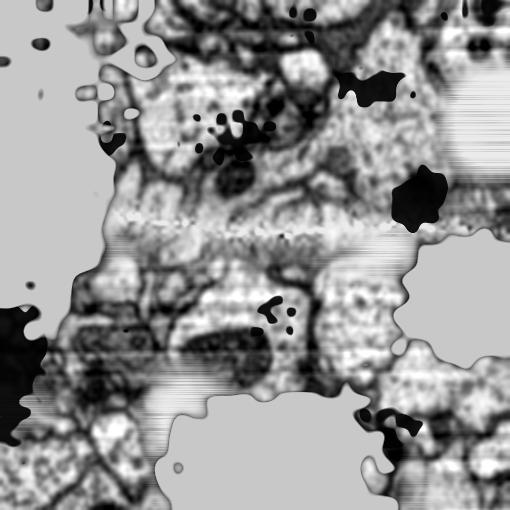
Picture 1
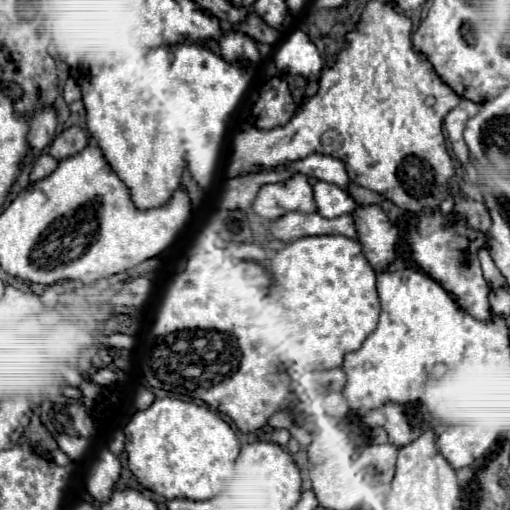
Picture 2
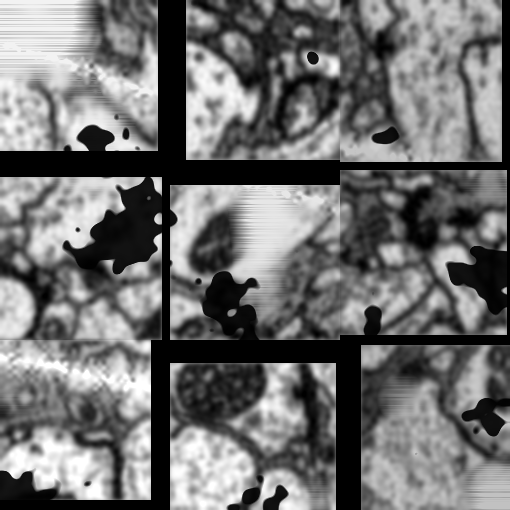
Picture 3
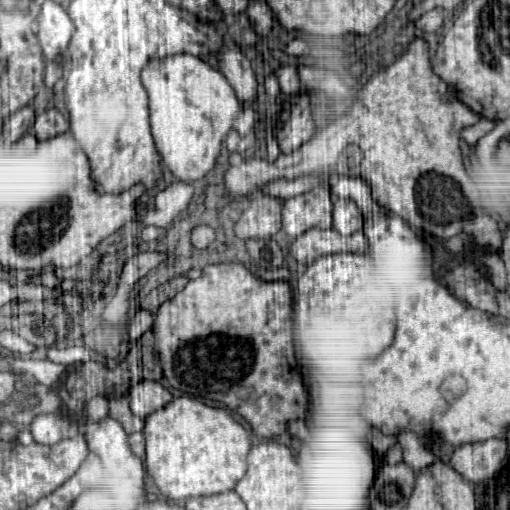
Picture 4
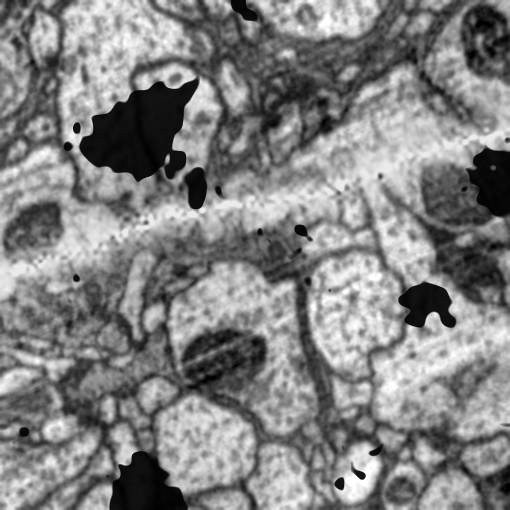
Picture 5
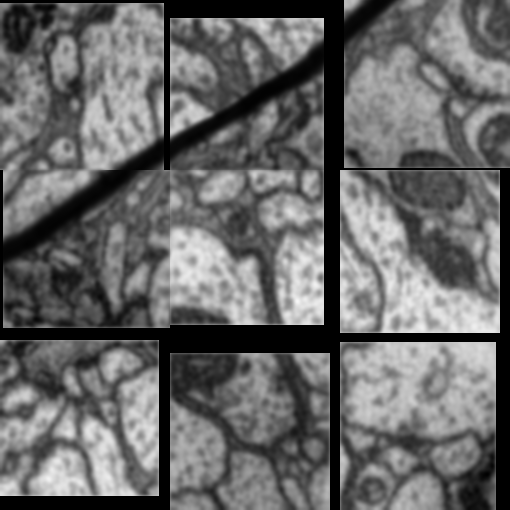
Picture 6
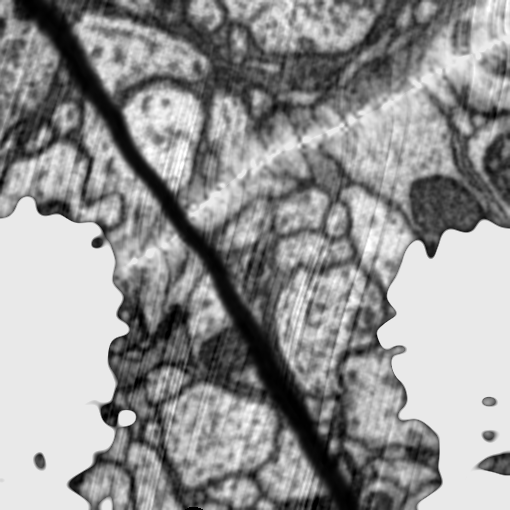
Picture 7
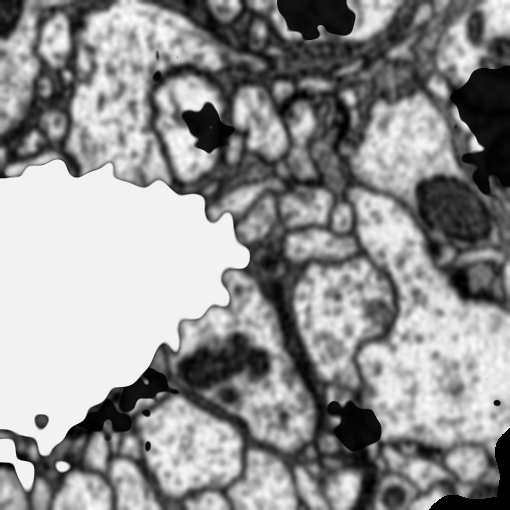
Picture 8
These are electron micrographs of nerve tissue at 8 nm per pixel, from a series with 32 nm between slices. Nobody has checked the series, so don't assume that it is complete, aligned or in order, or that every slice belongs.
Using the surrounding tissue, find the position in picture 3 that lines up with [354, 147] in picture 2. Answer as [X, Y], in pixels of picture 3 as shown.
[382, 506]

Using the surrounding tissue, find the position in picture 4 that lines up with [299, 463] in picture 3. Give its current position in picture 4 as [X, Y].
[292, 438]

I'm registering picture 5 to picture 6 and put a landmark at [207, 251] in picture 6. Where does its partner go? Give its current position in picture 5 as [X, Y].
[246, 280]

